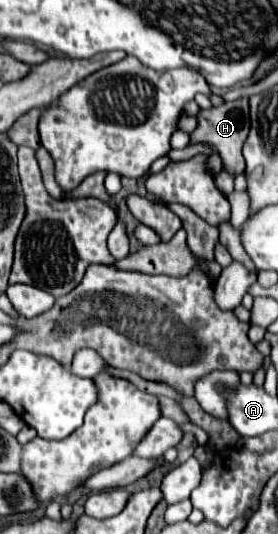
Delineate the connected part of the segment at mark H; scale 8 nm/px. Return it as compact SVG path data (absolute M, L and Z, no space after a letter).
M241 98L235 102L223 102L221 106L211 108L211 110L201 110L199 112L199 126L191 134L191 144L197 144L197 142L211 144L217 150L217 154L221 156L223 168L233 178L237 178L245 170L241 148L247 140L247 134L249 134L249 102L247 102L247 98Z

